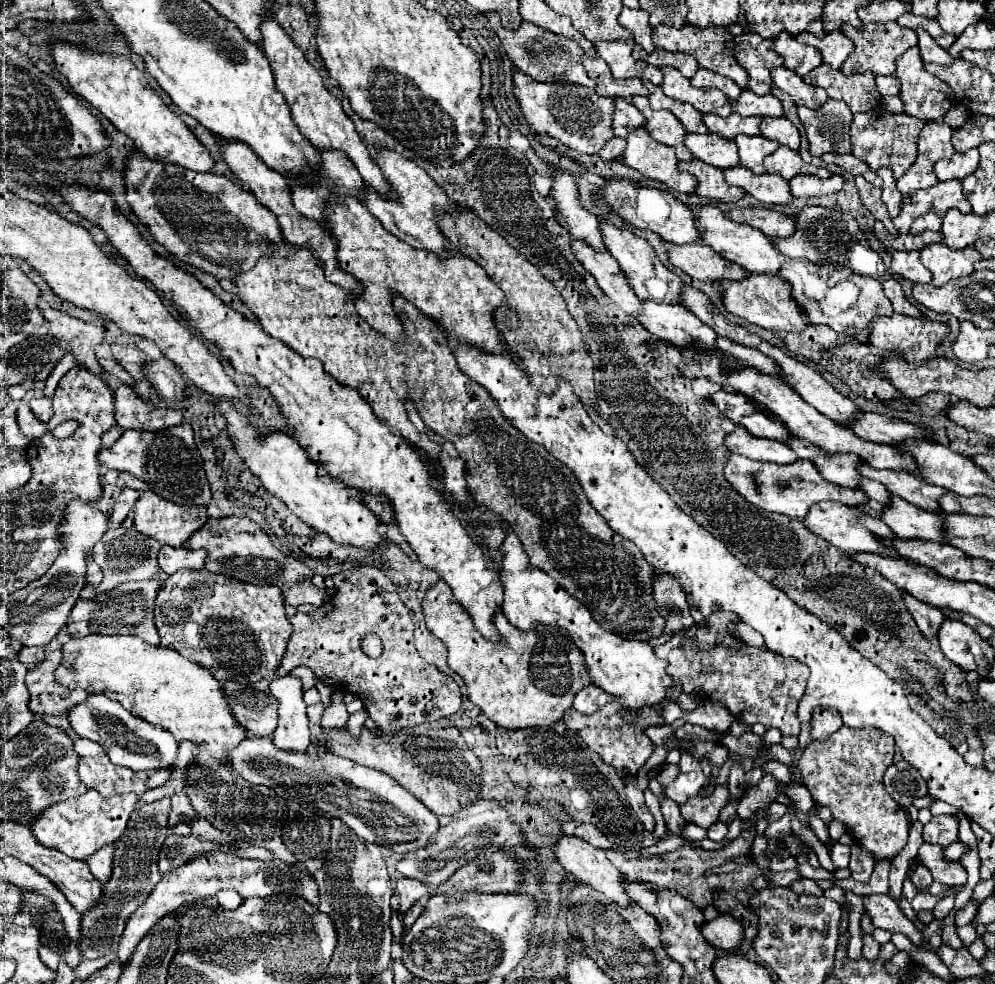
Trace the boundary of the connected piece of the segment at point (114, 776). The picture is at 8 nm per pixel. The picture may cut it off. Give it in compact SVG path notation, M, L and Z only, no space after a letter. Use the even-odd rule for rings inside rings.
M76 738L74 740L74 750L80 756L80 766L78 766L78 776L80 780L86 784L86 788L94 788L98 790L102 796L114 796L114 794L126 794L126 792L134 792L134 794L144 794L150 788L162 786L172 778L170 770L148 770L148 772L132 772L124 766L114 766L106 752L102 752L102 746L86 740L86 738Z

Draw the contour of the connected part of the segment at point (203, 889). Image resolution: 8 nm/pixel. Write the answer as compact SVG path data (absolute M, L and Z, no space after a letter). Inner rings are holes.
M222 852L204 854L204 856L194 858L188 864L165 874L162 882L156 884L152 894L146 898L146 902L130 916L130 920L126 922L124 934L120 938L120 946L118 946L120 964L130 960L134 948L144 938L144 934L160 918L164 918L168 912L180 908L182 904L192 904L192 902L202 900L202 898L212 898L220 890L236 890L242 898L252 898L252 896L266 898L266 896L272 896L272 894L294 894L294 896L304 898L312 906L318 906L318 902L320 902L316 880L300 864L286 864L284 860L278 860L278 858L264 860L264 862L260 862L260 860L240 860L240 858L234 858L230 854L222 854Z

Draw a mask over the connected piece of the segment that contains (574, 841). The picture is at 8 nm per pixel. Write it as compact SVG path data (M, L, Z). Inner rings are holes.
M560 836L554 844L552 844L552 852L554 852L554 858L560 862L560 866L572 874L576 880L596 888L598 892L602 892L608 900L620 904L620 906L628 906L628 896L626 896L626 890L622 888L622 876L620 872L612 866L612 862L606 858L606 852L604 850L598 850L594 846L590 846L586 840L578 838L578 836Z

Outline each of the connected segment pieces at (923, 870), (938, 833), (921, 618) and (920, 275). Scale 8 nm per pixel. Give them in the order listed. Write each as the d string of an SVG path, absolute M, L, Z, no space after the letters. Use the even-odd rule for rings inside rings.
M917 864L916 869L913 872L911 881L919 889L925 889L933 883L933 877L928 872L928 868L922 864Z
M934 816L926 826L924 826L924 834L922 834L924 842L930 844L938 844L942 848L960 842L958 838L958 818L956 816Z
M902 594L904 600L906 600L906 606L910 610L910 614L914 616L920 632L932 640L938 636L938 628L942 626L942 620L944 620L944 612L940 608L934 608L930 604L922 604L920 600L914 600L914 596L910 594Z
M892 252L892 272L912 284L926 284L932 280L932 272L920 260L920 252Z

